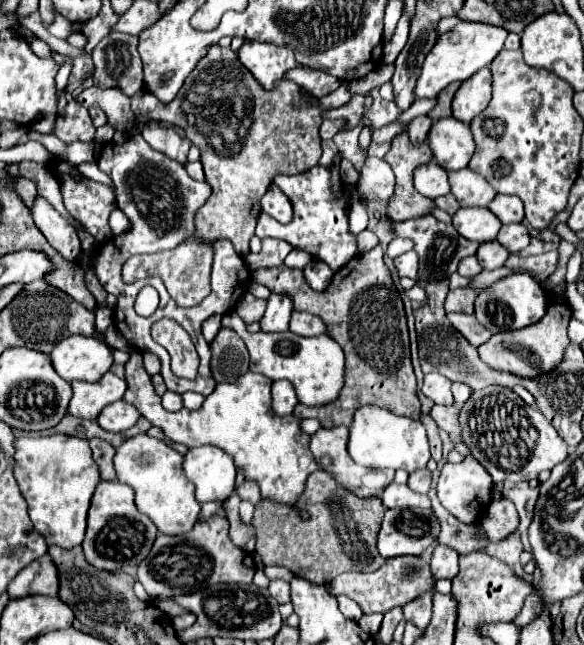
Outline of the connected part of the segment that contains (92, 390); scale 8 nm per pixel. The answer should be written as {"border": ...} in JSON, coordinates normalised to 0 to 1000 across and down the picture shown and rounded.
{"border":[[[185,575],[164,594],[123,591],[123,606],[127,612],[120,619],[116,640],[137,650],[164,650],[182,628],[209,619],[216,606],[216,591]]]}

